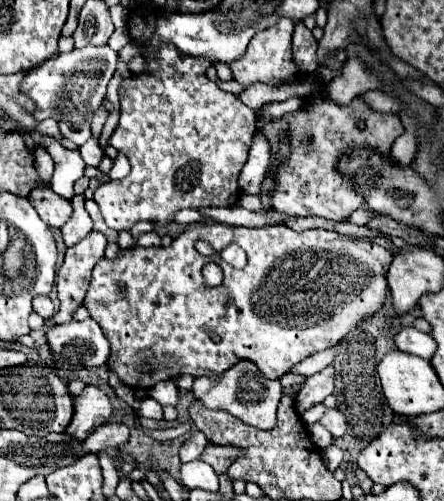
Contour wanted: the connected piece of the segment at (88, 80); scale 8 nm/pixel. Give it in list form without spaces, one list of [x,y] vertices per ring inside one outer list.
[[[109,45],[85,47],[81,51],[73,49],[71,53],[59,53],[51,57],[49,63],[31,69],[21,83],[21,89],[37,103],[37,111],[33,115],[37,121],[43,121],[47,117],[57,119],[61,133],[69,137],[75,145],[83,145],[93,137],[91,117],[105,97],[107,83],[111,81],[115,69],[117,53]]]

